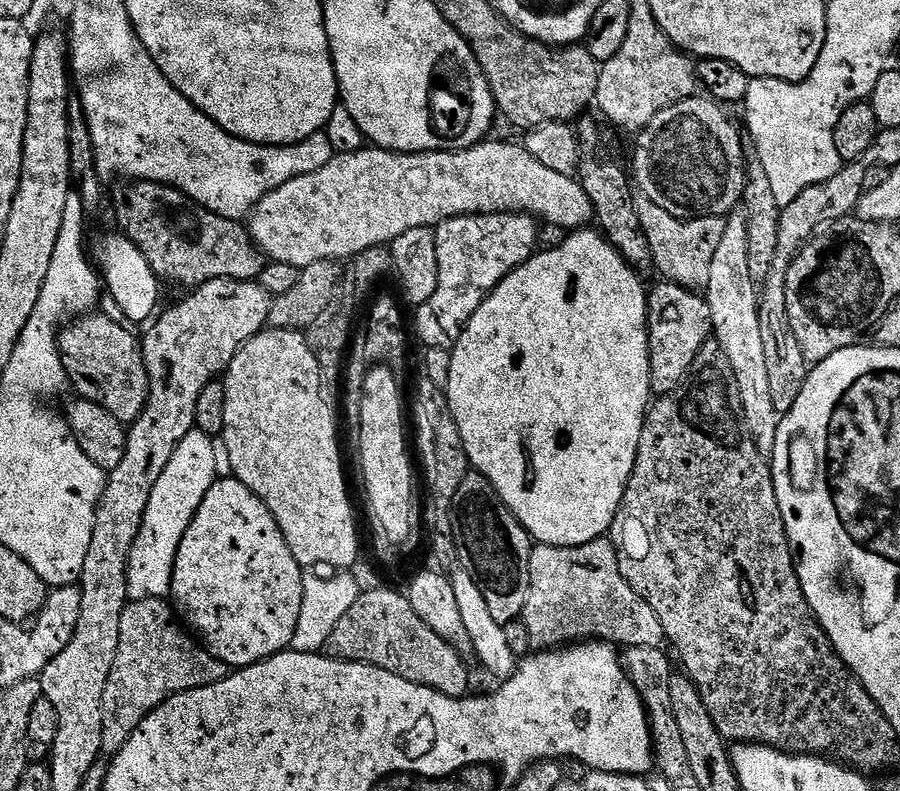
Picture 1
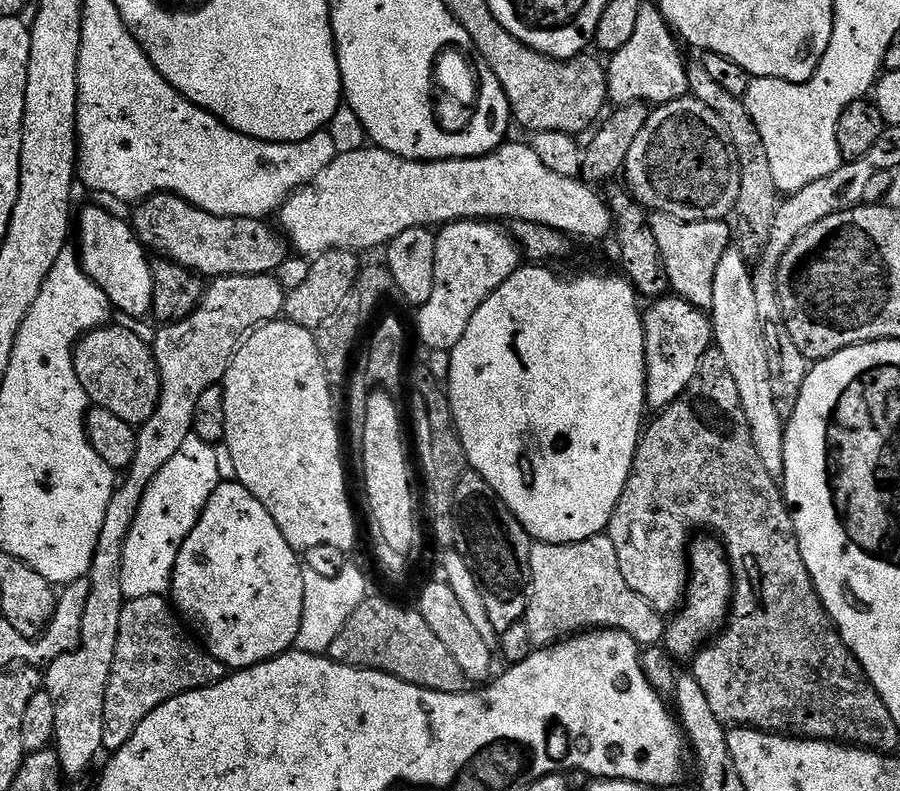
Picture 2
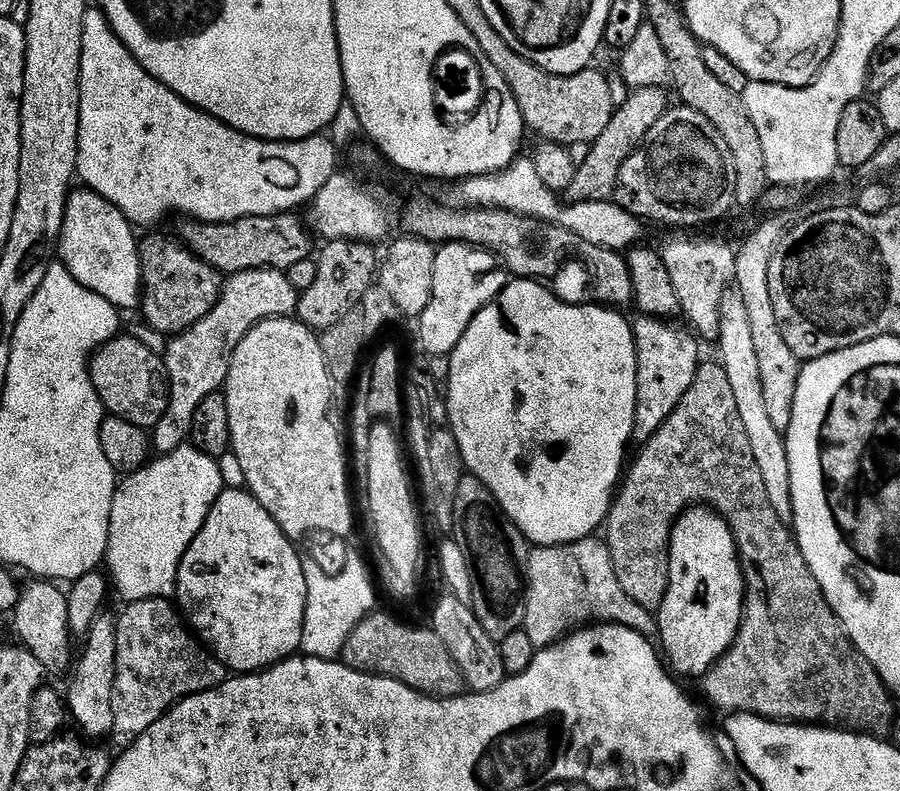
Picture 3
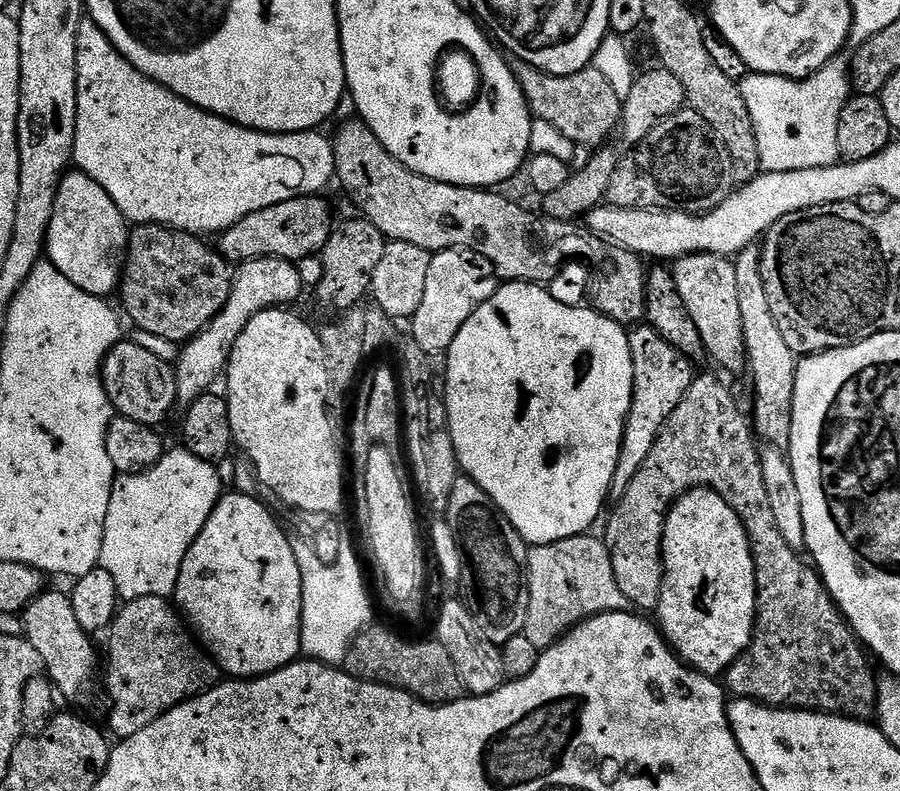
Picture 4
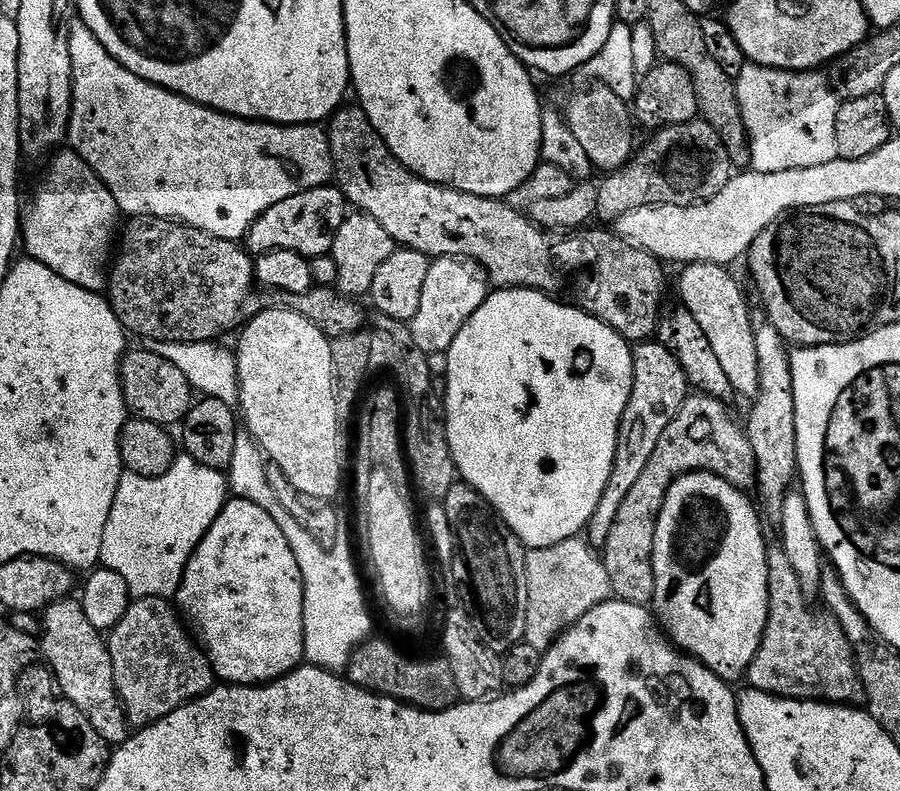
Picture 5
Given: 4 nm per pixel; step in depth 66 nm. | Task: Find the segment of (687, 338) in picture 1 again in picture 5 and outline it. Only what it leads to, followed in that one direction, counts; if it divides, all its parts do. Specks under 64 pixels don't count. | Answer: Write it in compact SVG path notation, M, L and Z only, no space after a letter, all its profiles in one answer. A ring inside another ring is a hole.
M650 339L637 343L632 348L632 393L626 402L626 410L622 414L618 430L610 482L606 482L606 490L602 490L602 498L598 498L598 510L594 510L586 529L586 539L593 548L603 549L606 538L610 538L614 517L618 515L626 494L630 494L630 489L638 482L638 478L642 478L650 463L650 454L654 454L654 446L658 446L658 438L662 438L666 426L674 422L678 410L682 410L689 395L690 385L686 374L678 358L670 354L666 346Z

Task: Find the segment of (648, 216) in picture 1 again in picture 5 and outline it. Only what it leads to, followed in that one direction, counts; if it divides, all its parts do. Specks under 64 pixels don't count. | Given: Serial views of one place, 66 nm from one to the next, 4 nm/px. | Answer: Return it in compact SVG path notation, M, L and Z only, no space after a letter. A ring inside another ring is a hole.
M689 264L681 272L679 303L688 307L706 338L710 338L710 350L714 350L726 378L730 378L733 393L741 392L747 398L759 396L762 377L758 350L754 350L752 312L739 282L723 264Z

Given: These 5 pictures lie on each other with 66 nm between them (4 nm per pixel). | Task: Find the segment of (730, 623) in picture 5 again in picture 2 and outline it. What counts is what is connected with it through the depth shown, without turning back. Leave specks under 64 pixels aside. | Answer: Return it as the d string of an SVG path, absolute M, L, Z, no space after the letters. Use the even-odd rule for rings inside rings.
M704 538L708 540L691 541L686 552L686 591L684 599L678 611L667 621L662 647L673 661L691 661L701 648L705 647L721 631L722 625L730 615L730 605L732 602L732 567L728 565L728 555L724 552L724 546L716 538Z

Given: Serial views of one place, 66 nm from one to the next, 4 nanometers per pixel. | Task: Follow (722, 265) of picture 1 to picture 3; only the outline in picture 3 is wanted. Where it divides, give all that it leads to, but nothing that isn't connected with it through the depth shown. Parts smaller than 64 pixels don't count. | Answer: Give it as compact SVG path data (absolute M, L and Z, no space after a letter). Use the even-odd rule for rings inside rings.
M729 290L724 294L724 304L720 307L718 347L718 360L724 365L726 378L730 378L734 398L738 398L738 414L746 426L746 435L750 438L750 447L754 450L754 458L758 462L758 471L762 474L766 494L770 494L770 502L774 505L774 510L778 510L778 518L785 522L791 521L792 490L786 436L776 429L774 422L770 422L766 410L766 397L762 394L762 369L758 366L758 353L754 350L754 334L750 334L750 317L746 315L746 305L736 290Z

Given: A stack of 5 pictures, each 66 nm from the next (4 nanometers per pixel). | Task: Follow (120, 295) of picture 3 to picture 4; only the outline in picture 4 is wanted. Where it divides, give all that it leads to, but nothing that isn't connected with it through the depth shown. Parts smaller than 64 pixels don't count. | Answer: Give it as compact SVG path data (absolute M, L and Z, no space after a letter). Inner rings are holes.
M69 170L64 173L64 180L54 202L54 214L50 218L48 227L48 242L46 245L47 263L53 264L74 286L86 290L86 294L94 294L105 298L111 297L120 287L120 277L124 274L124 262L128 254L129 225L123 214L120 213L120 205L94 182L85 172Z

